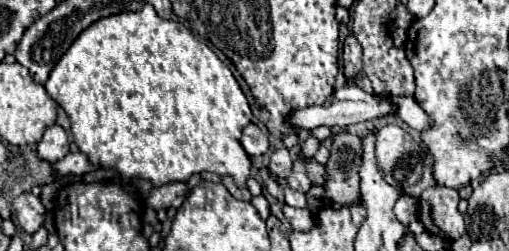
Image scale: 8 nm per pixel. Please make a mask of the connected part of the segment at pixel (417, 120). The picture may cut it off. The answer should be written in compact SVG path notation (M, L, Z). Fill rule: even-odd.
M392 97L392 101L398 105L398 119L402 119L404 123L408 123L412 129L416 131L424 131L424 129L432 129L432 119L424 113L424 109L420 109L420 105L416 103L414 97Z

